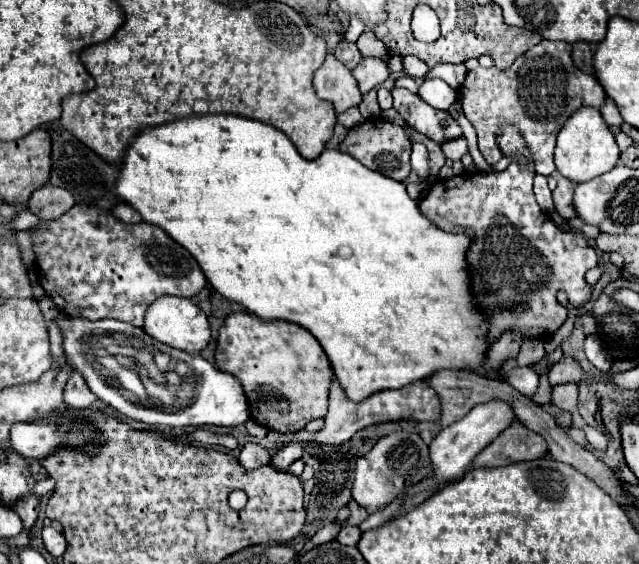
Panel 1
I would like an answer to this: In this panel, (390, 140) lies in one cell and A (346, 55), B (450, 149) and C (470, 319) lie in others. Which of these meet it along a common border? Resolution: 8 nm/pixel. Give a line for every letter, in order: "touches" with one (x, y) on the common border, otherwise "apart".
A: apart
B: apart
C: touches (367, 166)

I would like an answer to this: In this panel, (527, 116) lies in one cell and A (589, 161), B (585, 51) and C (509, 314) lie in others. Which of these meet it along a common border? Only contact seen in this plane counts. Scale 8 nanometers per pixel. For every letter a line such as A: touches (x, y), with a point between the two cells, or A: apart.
A: touches (561, 128)
B: touches (575, 65)
C: touches (523, 140)

